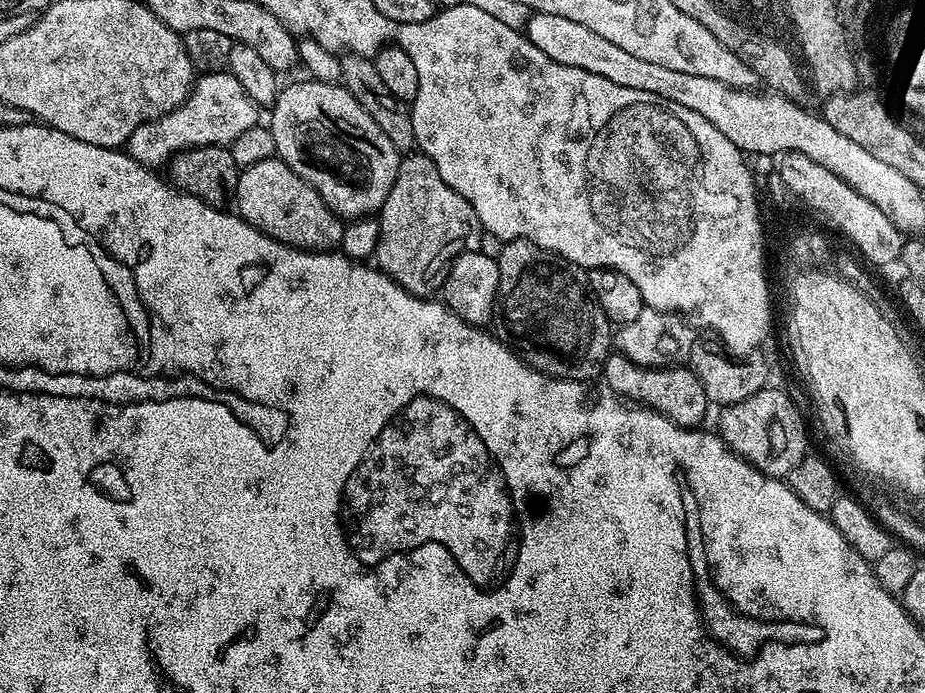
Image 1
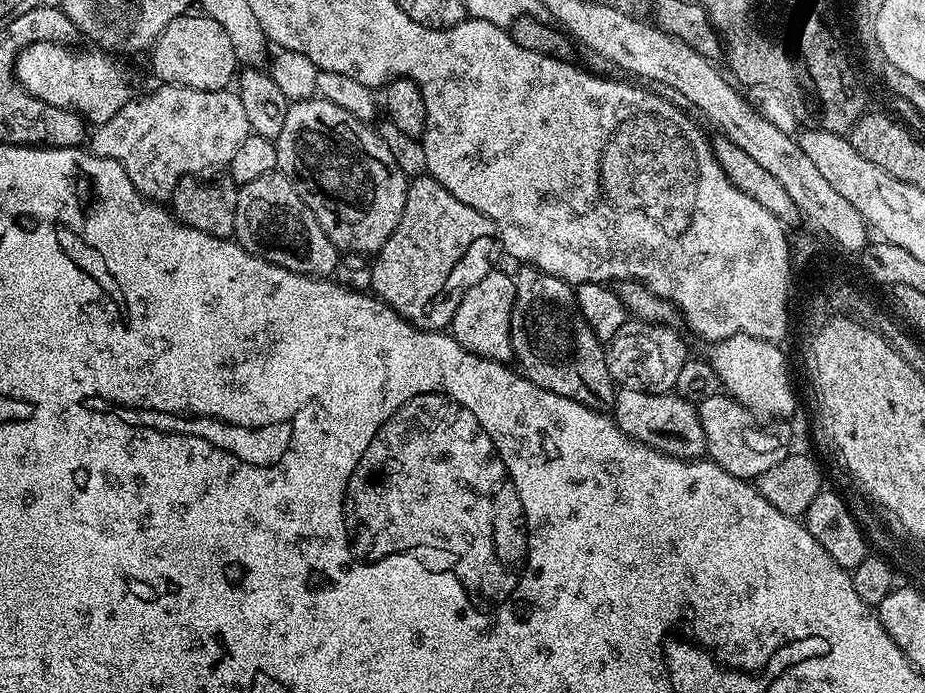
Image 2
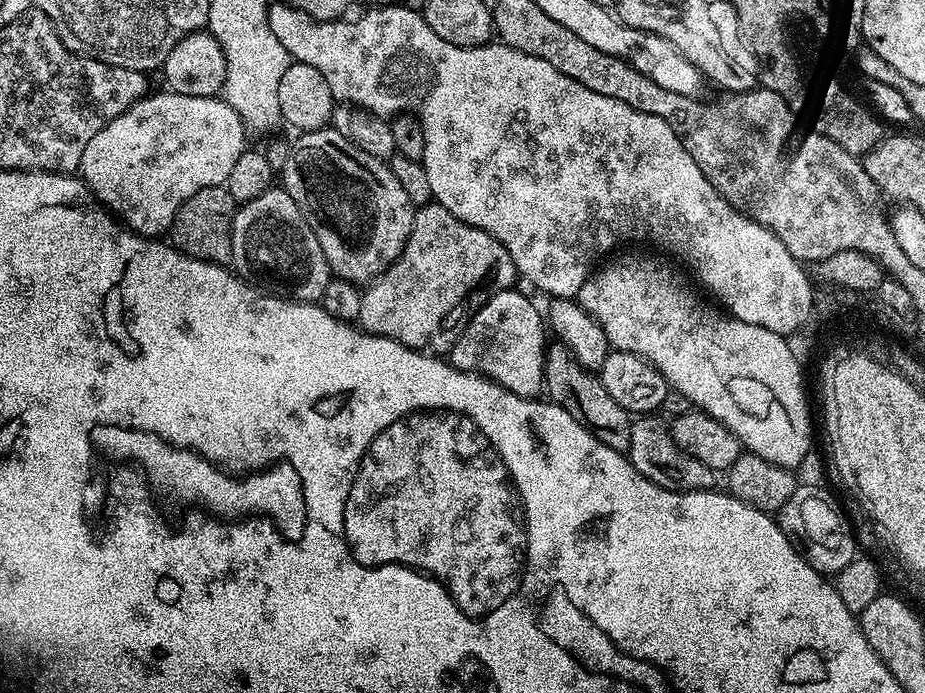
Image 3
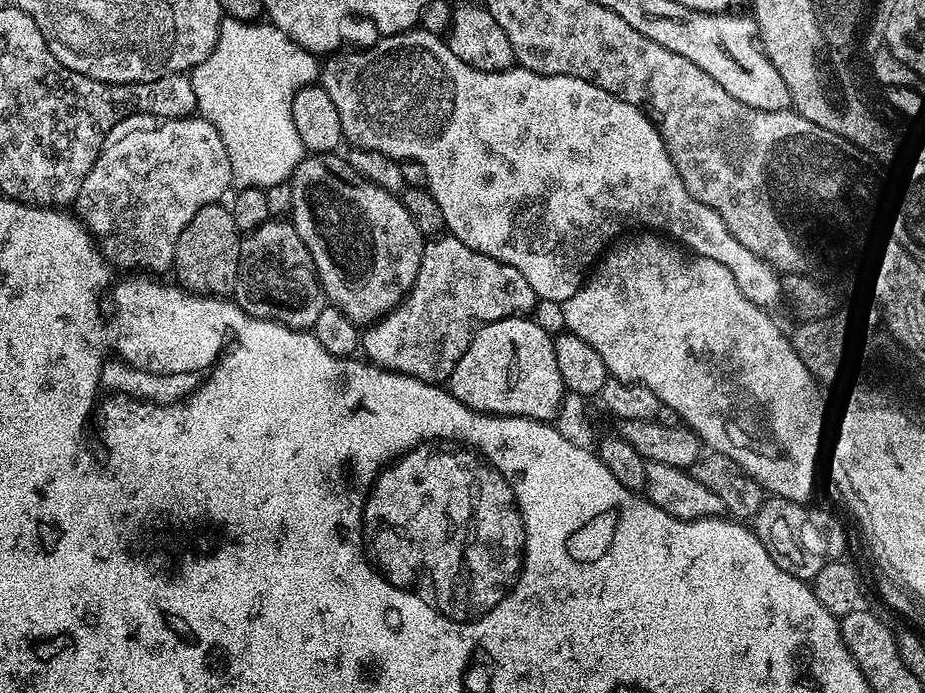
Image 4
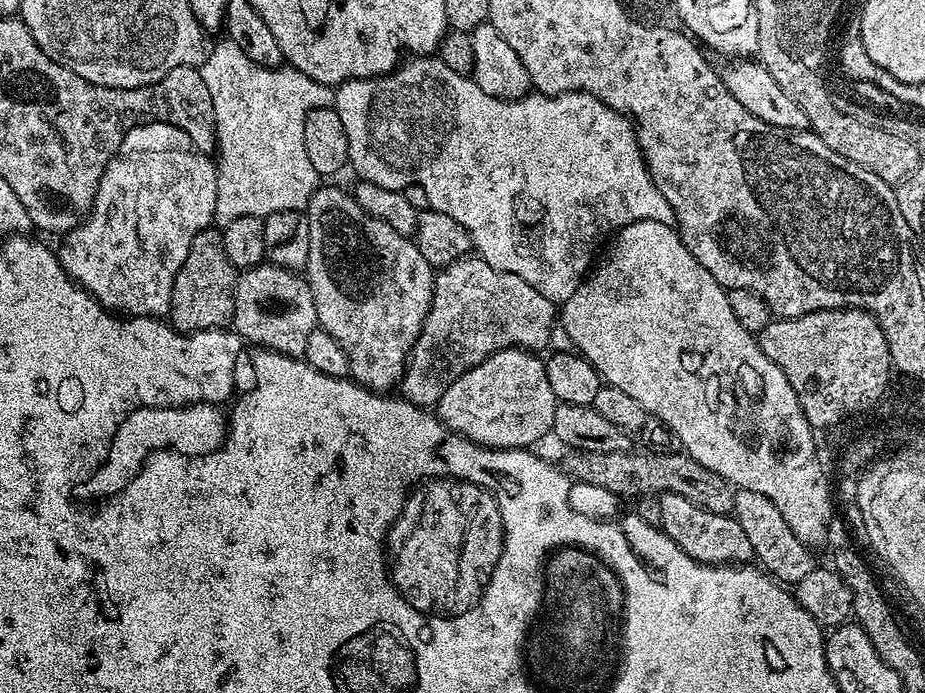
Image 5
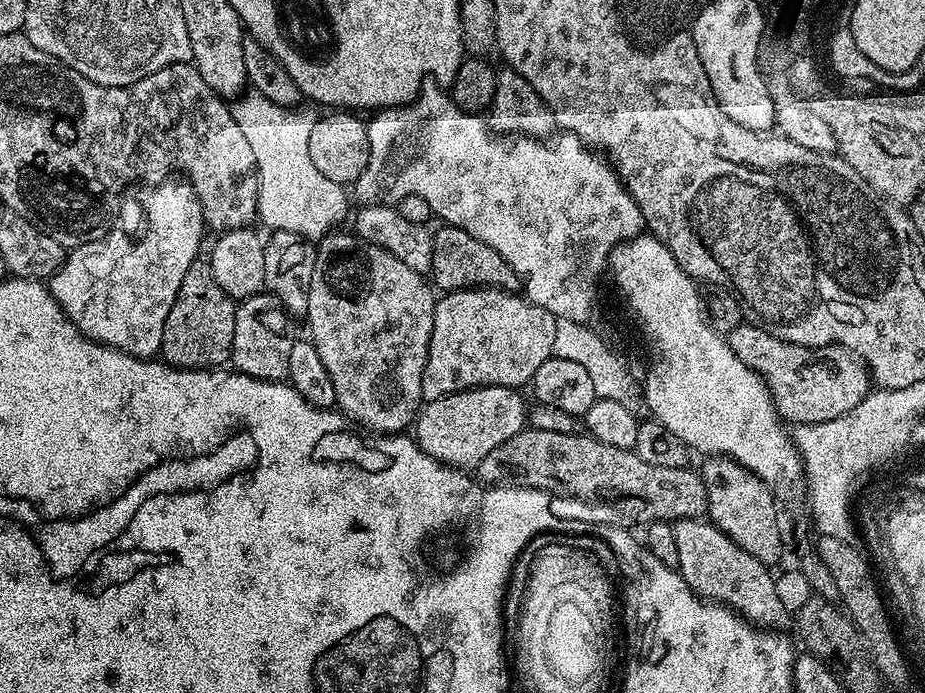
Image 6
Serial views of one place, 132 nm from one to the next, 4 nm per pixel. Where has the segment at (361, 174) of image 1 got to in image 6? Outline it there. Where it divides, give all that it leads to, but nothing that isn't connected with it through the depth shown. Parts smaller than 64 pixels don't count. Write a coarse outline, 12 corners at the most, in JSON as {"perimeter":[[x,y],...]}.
{"perimeter":[[351,231],[315,245],[306,315],[335,407],[413,427],[438,296]]}

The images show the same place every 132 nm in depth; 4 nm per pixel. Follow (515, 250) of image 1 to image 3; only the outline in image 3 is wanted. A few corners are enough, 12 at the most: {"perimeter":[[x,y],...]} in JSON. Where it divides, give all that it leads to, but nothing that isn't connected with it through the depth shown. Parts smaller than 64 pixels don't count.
{"perimeter":[[562,343],[544,392],[602,446],[627,453],[633,417]]}

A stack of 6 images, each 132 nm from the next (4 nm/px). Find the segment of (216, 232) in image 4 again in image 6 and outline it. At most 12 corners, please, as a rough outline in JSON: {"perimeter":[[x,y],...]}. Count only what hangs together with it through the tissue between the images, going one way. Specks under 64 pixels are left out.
{"perimeter":[[207,259],[186,270],[159,355],[174,368],[227,365],[237,301]]}

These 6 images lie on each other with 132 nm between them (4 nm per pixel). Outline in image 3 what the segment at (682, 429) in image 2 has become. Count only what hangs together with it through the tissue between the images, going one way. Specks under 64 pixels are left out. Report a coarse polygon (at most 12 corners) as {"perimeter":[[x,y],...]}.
{"perimeter":[[659,415],[633,419],[629,462],[675,492],[706,492],[717,473],[674,442]]}

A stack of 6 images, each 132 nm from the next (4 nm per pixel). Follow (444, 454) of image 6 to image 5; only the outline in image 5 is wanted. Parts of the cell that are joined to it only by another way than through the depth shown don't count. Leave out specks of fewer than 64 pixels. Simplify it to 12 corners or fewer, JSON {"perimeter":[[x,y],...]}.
{"perimeter":[[507,348],[434,412],[483,448],[527,449],[557,403],[544,360]]}

